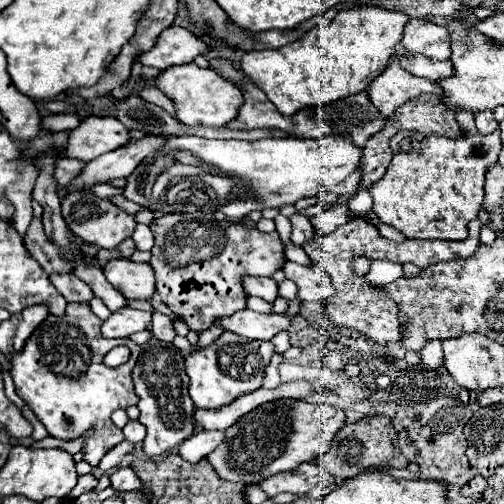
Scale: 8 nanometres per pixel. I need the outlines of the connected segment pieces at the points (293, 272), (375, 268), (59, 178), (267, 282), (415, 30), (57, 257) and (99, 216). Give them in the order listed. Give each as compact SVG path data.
M286 262L284 264L284 274L286 278L294 280L298 284L298 296L304 300L304 302L312 302L312 300L322 300L320 298L320 288L324 284L326 288L326 300L334 296L334 288L332 288L332 282L326 274L310 268L310 266L300 266L296 262Z
M375 260L370 266L366 279L371 284L383 286L402 276L402 265L385 260Z
M62 156L62 158L58 158L56 160L58 164L54 164L54 182L56 182L56 186L58 188L66 188L78 174L80 174L80 170L82 170L82 166L84 166L84 162L80 162L80 160L76 160L76 158L66 158L66 156Z
M246 278L244 288L250 296L260 296L268 302L274 302L278 298L278 284L274 278Z
M408 20L402 36L402 48L434 60L450 58L450 32L428 20Z
M32 218L24 234L24 246L38 260L38 264L44 268L46 274L74 270L74 264L70 264L70 260L62 260L62 252L58 252L58 244L54 244L52 240L46 240L42 218Z
M90 190L70 192L62 200L62 216L64 216L70 232L74 232L76 236L80 236L82 240L86 240L90 244L96 244L98 248L116 248L122 240L130 238L136 228L136 220L132 214L128 214L122 208L118 208L116 204L112 204L108 198L98 198Z

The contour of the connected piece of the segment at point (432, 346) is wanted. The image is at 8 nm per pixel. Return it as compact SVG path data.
M428 342L426 346L424 346L424 350L422 350L422 360L424 360L424 364L426 366L430 366L430 368L442 368L444 364L442 364L442 360L444 360L444 356L442 356L442 344L440 342Z

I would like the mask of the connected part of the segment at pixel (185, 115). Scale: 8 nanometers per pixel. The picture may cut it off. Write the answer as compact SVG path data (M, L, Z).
M194 62L164 70L150 84L156 86L160 92L164 92L172 100L172 104L178 108L176 114L178 114L180 122L188 124L192 128L198 128L198 126L222 128L222 126L226 126L228 122L232 122L236 118L238 108L244 102L242 92L230 80L218 76L212 70L198 68Z

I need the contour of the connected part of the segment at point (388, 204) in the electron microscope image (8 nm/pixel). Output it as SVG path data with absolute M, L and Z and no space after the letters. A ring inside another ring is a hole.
M500 130L482 136L462 136L458 140L442 138L442 136L428 136L422 142L412 142L412 152L398 150L386 170L386 174L370 188L374 198L372 210L380 218L380 222L400 230L406 238L416 240L462 240L468 236L466 226L474 220L482 208L484 200L484 174L490 164L498 160L502 142Z

